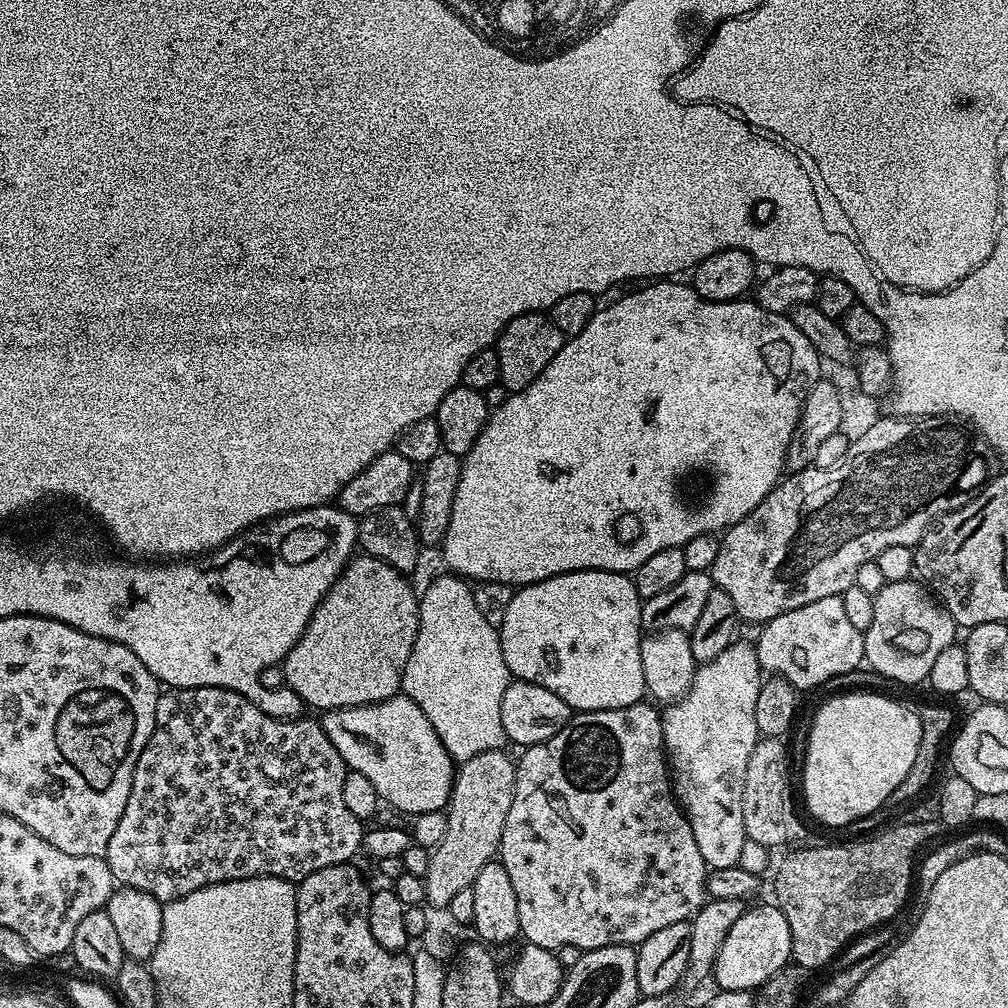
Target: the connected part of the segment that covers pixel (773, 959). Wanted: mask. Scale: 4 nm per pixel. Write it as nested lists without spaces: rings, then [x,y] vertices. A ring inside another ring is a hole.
[[[768,902],[761,908],[749,907],[730,926],[730,934],[726,934],[726,942],[722,942],[722,950],[718,950],[714,969],[715,987],[719,991],[763,989],[764,983],[778,970],[785,968],[792,960],[792,939],[790,938],[790,922],[786,922],[786,914]]]

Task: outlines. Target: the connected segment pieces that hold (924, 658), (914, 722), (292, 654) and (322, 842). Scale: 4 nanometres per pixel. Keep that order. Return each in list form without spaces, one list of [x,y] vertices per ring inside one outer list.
[[[887,581],[874,600],[874,617],[864,633],[865,663],[873,672],[888,677],[901,686],[923,683],[938,658],[939,651],[955,643],[958,625],[944,605],[919,581]]]
[[[845,692],[833,695],[833,700],[828,700],[816,712],[812,725],[808,728],[808,745],[804,748],[804,804],[808,812],[820,824],[828,828],[844,828],[871,812],[876,812],[884,803],[892,800],[894,790],[902,783],[902,778],[910,774],[910,766],[914,766],[914,758],[918,754],[918,742],[922,742],[922,726],[920,725],[919,711],[910,709],[900,700],[892,700],[889,696],[876,696],[873,692]]]
[[[356,554],[349,560],[344,568],[344,573],[332,583],[332,589],[325,594],[322,603],[314,610],[302,638],[298,638],[298,642],[288,651],[287,658],[282,662],[282,669],[284,668],[283,683],[299,694],[309,709],[331,710],[334,708],[353,708],[359,704],[377,704],[383,700],[389,700],[391,696],[397,695],[401,691],[402,674],[406,670],[410,650],[414,650],[414,638],[418,638],[418,622],[420,621],[418,592],[417,589],[412,589],[412,584],[408,580],[411,579],[405,573],[400,572],[394,566],[390,566],[386,561],[373,556]]]
[[[173,688],[161,695],[156,707],[156,725],[152,737],[146,742],[138,762],[134,766],[134,778],[130,786],[130,798],[126,798],[126,810],[118,818],[118,826],[110,837],[106,859],[112,879],[117,885],[142,890],[155,900],[177,900],[194,890],[202,890],[207,884],[225,884],[227,880],[245,880],[255,876],[277,876],[283,880],[299,882],[314,870],[326,870],[326,866],[338,866],[355,861],[361,851],[365,825],[346,806],[346,778],[350,771],[342,754],[334,750],[334,742],[324,733],[319,719],[297,718],[279,720],[262,714],[254,702],[229,688]]]

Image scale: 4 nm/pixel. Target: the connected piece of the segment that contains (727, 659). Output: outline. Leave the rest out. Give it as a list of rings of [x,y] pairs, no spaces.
[[[733,642],[729,648],[722,650],[722,654],[718,654],[718,658],[699,665],[692,679],[690,690],[682,699],[673,700],[671,704],[667,705],[660,717],[662,734],[664,735],[664,750],[666,759],[670,765],[670,779],[676,793],[677,801],[684,810],[685,818],[690,822],[690,830],[694,830],[694,842],[698,842],[698,850],[702,853],[702,858],[708,863],[709,869],[712,870],[737,867],[743,861],[740,859],[744,856],[744,844],[747,845],[749,843],[746,826],[742,822],[742,790],[746,782],[746,766],[750,762],[750,754],[754,754],[754,746],[757,740],[761,739],[758,726],[754,722],[754,705],[758,703],[758,694],[760,693],[762,683],[762,669],[756,657],[755,647],[751,643],[740,643]]]

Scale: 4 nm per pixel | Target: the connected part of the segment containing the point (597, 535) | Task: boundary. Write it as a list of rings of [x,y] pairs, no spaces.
[[[664,278],[659,282],[648,282],[640,286],[645,286],[645,288],[640,288],[637,292],[632,292],[629,296],[624,296],[621,300],[606,305],[605,308],[603,305],[592,315],[588,325],[577,336],[570,336],[565,339],[562,350],[558,350],[558,354],[554,354],[550,366],[546,366],[546,370],[542,370],[542,374],[538,374],[538,378],[534,378],[534,382],[530,382],[530,386],[526,386],[520,392],[509,394],[502,406],[491,409],[484,428],[477,434],[476,440],[473,442],[472,449],[462,457],[462,478],[458,480],[458,494],[454,494],[454,510],[450,512],[450,526],[444,535],[442,545],[444,560],[452,567],[449,569],[455,575],[467,578],[472,582],[493,580],[503,584],[523,586],[546,578],[561,576],[567,572],[598,570],[599,572],[632,574],[635,573],[638,566],[642,566],[642,562],[646,562],[646,558],[658,554],[658,550],[683,548],[686,542],[690,542],[699,536],[723,533],[731,524],[736,524],[742,518],[746,518],[746,514],[750,514],[750,510],[754,510],[754,506],[758,506],[758,502],[762,502],[762,498],[766,498],[766,494],[770,489],[780,483],[782,473],[785,471],[784,459],[788,453],[794,430],[800,421],[800,414],[804,410],[804,399],[808,397],[808,391],[812,389],[813,384],[822,376],[822,372],[820,372],[821,356],[814,350],[814,346],[810,346],[810,338],[806,338],[806,334],[802,334],[802,330],[798,330],[798,326],[794,326],[787,315],[778,312],[765,312],[762,305],[757,304],[755,299],[752,298],[704,300],[697,294],[695,288],[687,283],[684,283],[684,285],[675,284],[676,282],[672,278]]]

